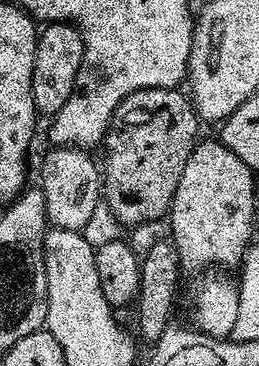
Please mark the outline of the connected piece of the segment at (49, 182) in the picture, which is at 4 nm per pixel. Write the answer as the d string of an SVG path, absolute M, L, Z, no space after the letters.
M52 146L43 159L43 183L45 213L48 224L60 231L82 232L93 209L101 201L101 167L91 160L92 152L78 147Z

